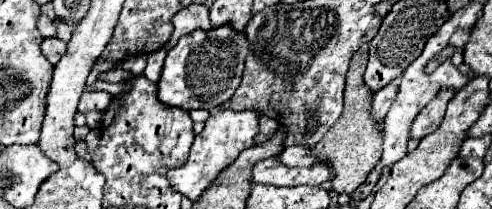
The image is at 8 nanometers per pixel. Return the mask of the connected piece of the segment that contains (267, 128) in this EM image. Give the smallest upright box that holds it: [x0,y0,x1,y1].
[256,116,278,144]

